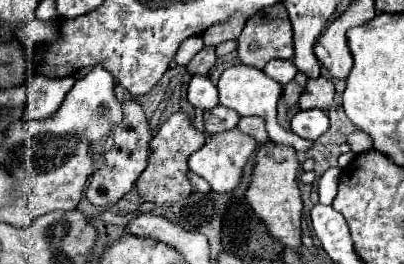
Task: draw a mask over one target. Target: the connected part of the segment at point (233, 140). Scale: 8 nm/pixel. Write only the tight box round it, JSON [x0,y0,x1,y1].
[188,127,256,193]

